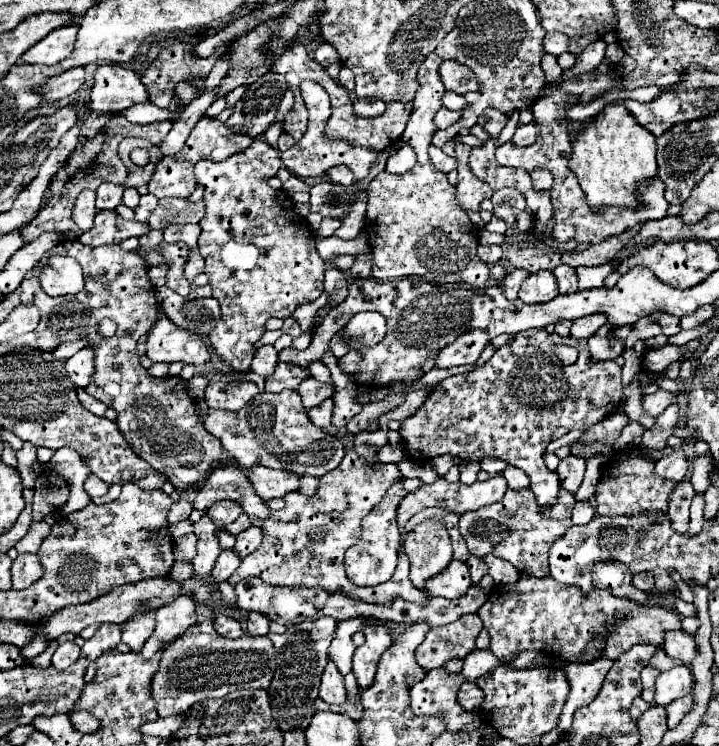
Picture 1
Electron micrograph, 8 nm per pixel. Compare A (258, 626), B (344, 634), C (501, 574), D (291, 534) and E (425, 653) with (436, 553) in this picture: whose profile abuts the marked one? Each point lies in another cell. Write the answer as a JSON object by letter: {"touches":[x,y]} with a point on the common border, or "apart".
{"A":"apart","B":"apart","C":"apart","D":{"touches":[408,573]},"E":"apart"}

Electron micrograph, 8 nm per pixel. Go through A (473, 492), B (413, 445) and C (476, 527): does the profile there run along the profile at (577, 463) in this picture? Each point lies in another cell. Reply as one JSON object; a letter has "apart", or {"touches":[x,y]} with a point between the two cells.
{"A":"apart","B":{"touches":[558,478]},"C":{"touches":[567,490]}}

